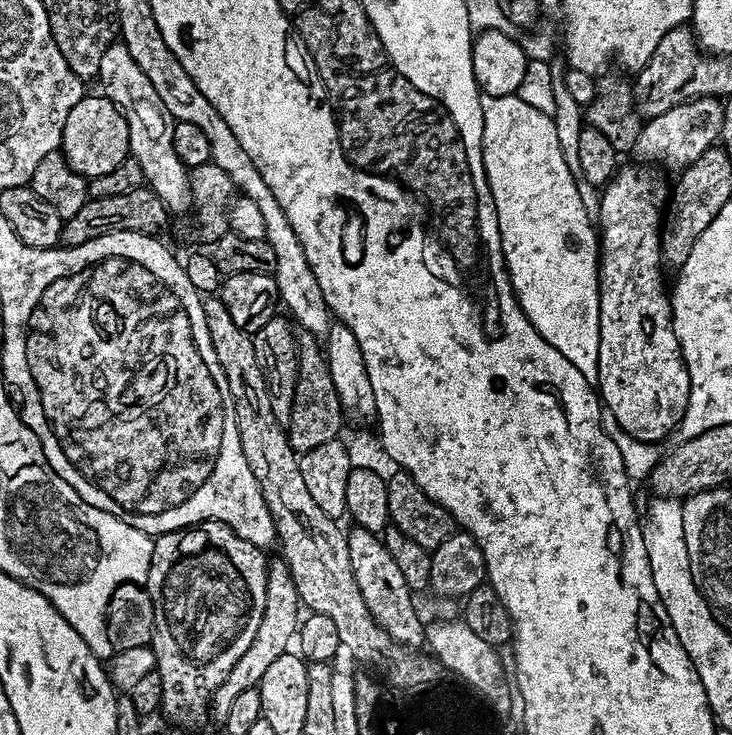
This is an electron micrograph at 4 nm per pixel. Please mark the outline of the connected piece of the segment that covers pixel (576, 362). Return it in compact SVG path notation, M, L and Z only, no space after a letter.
M481 95L482 102L482 162L486 170L486 178L490 186L490 194L494 198L494 206L498 210L498 230L500 231L500 245L502 246L504 264L507 266L508 276L511 278L512 289L515 290L516 300L520 308L530 318L531 324L556 350L581 371L582 376L591 384L600 381L598 370L598 347L601 341L600 332L600 285L599 285L599 237L589 215L578 194L577 177L566 166L566 158L562 158L562 146L558 146L558 130L554 130L552 117L542 114L542 110L534 110L527 102L522 102L518 95L487 96Z

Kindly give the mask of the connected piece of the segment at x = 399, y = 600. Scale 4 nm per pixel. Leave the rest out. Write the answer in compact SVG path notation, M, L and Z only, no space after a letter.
M352 526L347 529L346 535L354 582L358 582L358 590L362 590L362 598L370 614L405 648L419 649L426 640L426 624L416 613L416 604L412 601L414 593L402 570L398 570L398 562L390 558L390 550L386 550L383 539L377 533Z

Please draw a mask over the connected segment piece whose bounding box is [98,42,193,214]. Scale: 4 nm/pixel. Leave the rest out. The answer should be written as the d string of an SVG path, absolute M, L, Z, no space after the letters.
M114 42L102 54L102 66L98 77L99 91L126 118L126 126L130 130L129 153L142 166L142 174L147 187L151 188L168 208L169 213L184 212L193 207L190 190L190 170L178 158L174 151L174 126L170 110L166 110L166 102L158 98L150 78L142 74L138 62L130 55L130 50L122 42Z

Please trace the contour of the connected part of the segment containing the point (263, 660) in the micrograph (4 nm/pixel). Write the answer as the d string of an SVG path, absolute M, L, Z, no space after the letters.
M272 558L268 561L268 577L266 578L266 606L262 614L262 622L258 626L258 634L252 637L250 647L246 654L234 662L234 670L226 676L222 686L213 694L210 701L211 711L217 712L217 717L224 717L230 714L230 705L234 703L234 698L242 694L242 690L250 690L259 685L262 674L266 674L266 669L280 657L283 652L289 651L291 642L298 632L298 625L302 619L302 605L300 595L294 586L294 578L288 569L288 563L283 558Z

